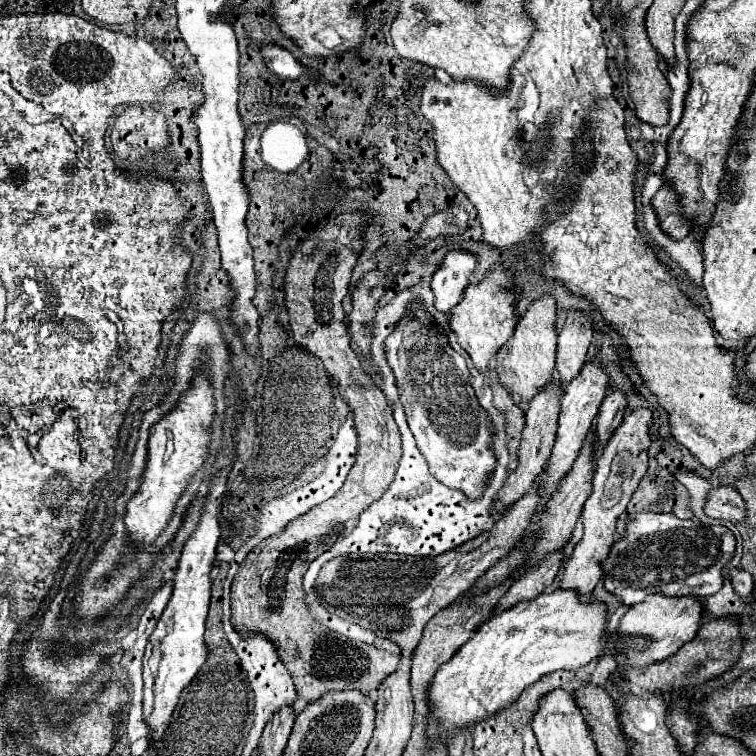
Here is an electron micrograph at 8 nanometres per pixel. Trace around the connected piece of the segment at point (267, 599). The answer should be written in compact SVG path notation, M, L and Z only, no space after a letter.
M363 210L341 212L321 222L317 230L297 244L285 274L285 306L295 342L325 364L343 402L353 410L359 438L357 462L333 498L291 520L281 532L257 544L239 566L231 584L233 628L239 634L265 634L265 638L277 646L281 662L285 662L287 670L291 672L297 694L307 702L313 702L327 692L339 690L359 688L363 694L367 694L369 690L377 688L391 672L395 672L399 664L399 656L393 652L365 642L355 644L341 640L339 634L325 630L325 626L321 626L321 622L309 614L309 604L305 602L305 592L301 586L309 564L321 552L329 550L341 536L347 536L357 526L361 512L385 494L401 460L401 436L391 408L383 392L377 390L377 384L361 368L359 356L351 348L345 312L341 306L343 298L347 296L351 272L365 246L361 230L373 222L373 214Z

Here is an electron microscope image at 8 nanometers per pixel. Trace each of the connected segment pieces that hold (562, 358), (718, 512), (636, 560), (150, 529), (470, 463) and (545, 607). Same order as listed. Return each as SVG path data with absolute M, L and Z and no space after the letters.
M571 312L567 316L565 326L559 330L557 342L557 374L559 386L567 388L567 384L581 372L585 364L585 356L593 338L591 322L581 312Z
M713 486L707 494L705 514L729 522L741 522L745 518L745 502L733 486Z
M635 514L629 516L627 534L615 542L609 550L609 556L601 562L605 590L615 594L621 604L633 606L639 604L647 594L663 596L709 596L721 590L723 576L721 570L735 552L735 540L731 530L725 526L705 526L697 520L679 520L673 514Z
M201 372L195 376L193 386L183 394L177 410L163 416L159 424L151 428L149 438L149 460L147 470L143 474L143 484L137 496L127 504L125 526L129 528L131 540L153 544L161 530L173 516L173 508L183 488L191 480L191 474L203 466L207 460L207 444L209 444L209 424L213 420L213 392L207 380L207 374Z
M413 308L411 314L405 318L405 322L399 322L397 330L391 336L387 336L385 352L389 358L389 366L393 368L393 372L397 376L397 388L401 392L409 428L417 440L417 446L421 448L421 454L425 456L425 460L429 464L431 474L445 486L461 490L473 500L483 494L487 480L497 462L489 448L491 432L489 432L487 412L479 406L479 402L475 398L475 392L471 388L471 376L469 376L463 356L457 354L447 344L447 338L439 332L439 328L433 326L433 338L429 338L429 336L431 336L429 314L423 308Z
M553 590L553 592L545 592L539 594L535 600L523 600L517 606L513 606L511 610L505 610L501 614L495 614L493 618L489 618L487 622L483 622L479 626L479 630L475 632L473 638L469 638L459 652L439 668L439 672L435 674L431 686L429 686L429 706L431 706L431 714L429 714L429 730L427 736L431 740L441 738L441 734L445 732L447 736L451 736L451 732L459 730L459 728L467 728L473 726L481 720L485 720L487 716L493 716L497 710L509 706L511 702L515 702L515 698L521 694L521 690L533 682L537 682L541 676L555 672L555 670L577 670L585 664L589 664L591 660L599 658L607 644L601 642L603 634L605 634L605 604L601 602L581 602L579 594L573 590Z

